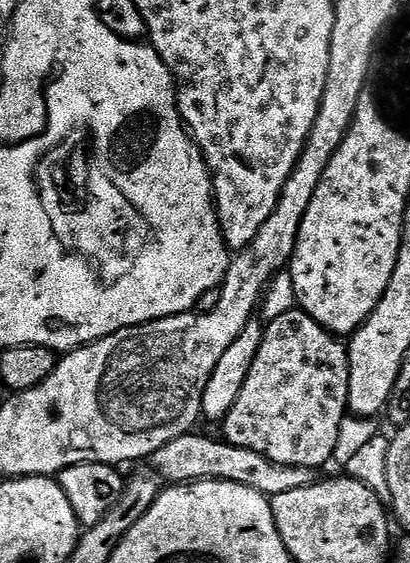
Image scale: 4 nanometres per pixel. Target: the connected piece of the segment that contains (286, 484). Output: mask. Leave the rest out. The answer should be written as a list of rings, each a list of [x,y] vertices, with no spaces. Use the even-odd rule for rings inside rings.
[[[195,434],[178,435],[173,441],[161,445],[161,449],[157,449],[157,453],[151,455],[150,466],[155,466],[156,473],[161,478],[168,479],[166,481],[168,484],[199,483],[203,479],[220,479],[237,485],[245,485],[245,489],[257,489],[257,493],[270,497],[281,493],[289,493],[289,489],[305,489],[310,483],[316,482],[316,472],[310,467],[277,465],[273,461],[269,461],[269,457],[261,457],[261,453],[253,453],[253,449],[241,449],[219,437],[210,439],[207,435]]]

